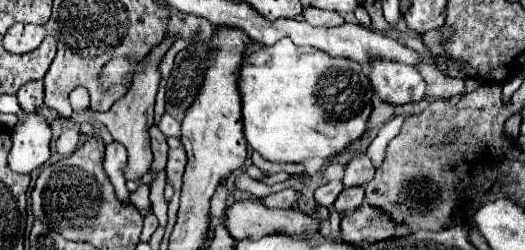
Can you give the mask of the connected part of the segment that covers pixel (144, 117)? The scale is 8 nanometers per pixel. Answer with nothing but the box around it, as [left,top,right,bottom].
[90,34,176,180]

